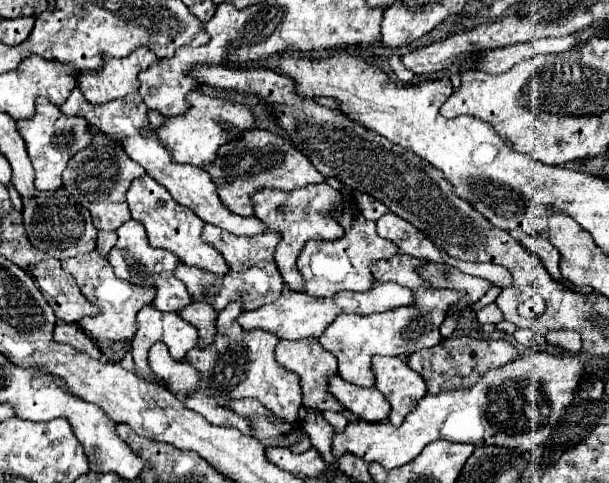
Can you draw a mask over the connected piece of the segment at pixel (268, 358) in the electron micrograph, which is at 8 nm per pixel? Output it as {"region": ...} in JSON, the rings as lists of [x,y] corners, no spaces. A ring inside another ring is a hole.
{"region":[[[231,303],[227,309],[219,311],[217,317],[217,339],[209,347],[215,353],[205,353],[205,349],[191,349],[187,353],[187,361],[199,371],[201,383],[195,393],[187,395],[183,405],[191,411],[201,413],[209,423],[213,425],[227,425],[235,427],[241,433],[253,435],[253,427],[249,419],[243,419],[241,415],[235,415],[235,411],[229,409],[231,399],[257,399],[273,419],[293,423],[297,421],[299,407],[303,405],[303,395],[299,387],[299,377],[291,371],[285,371],[275,361],[275,345],[279,339],[273,333],[267,331],[245,331],[237,325],[237,317],[243,313],[241,303]]]}

